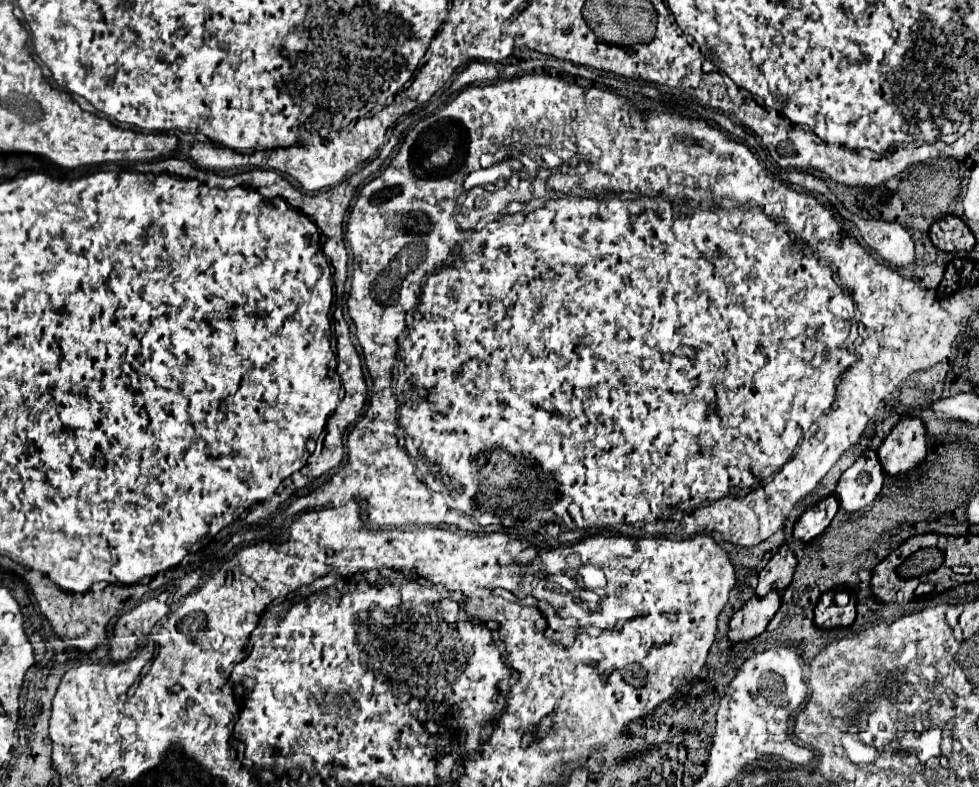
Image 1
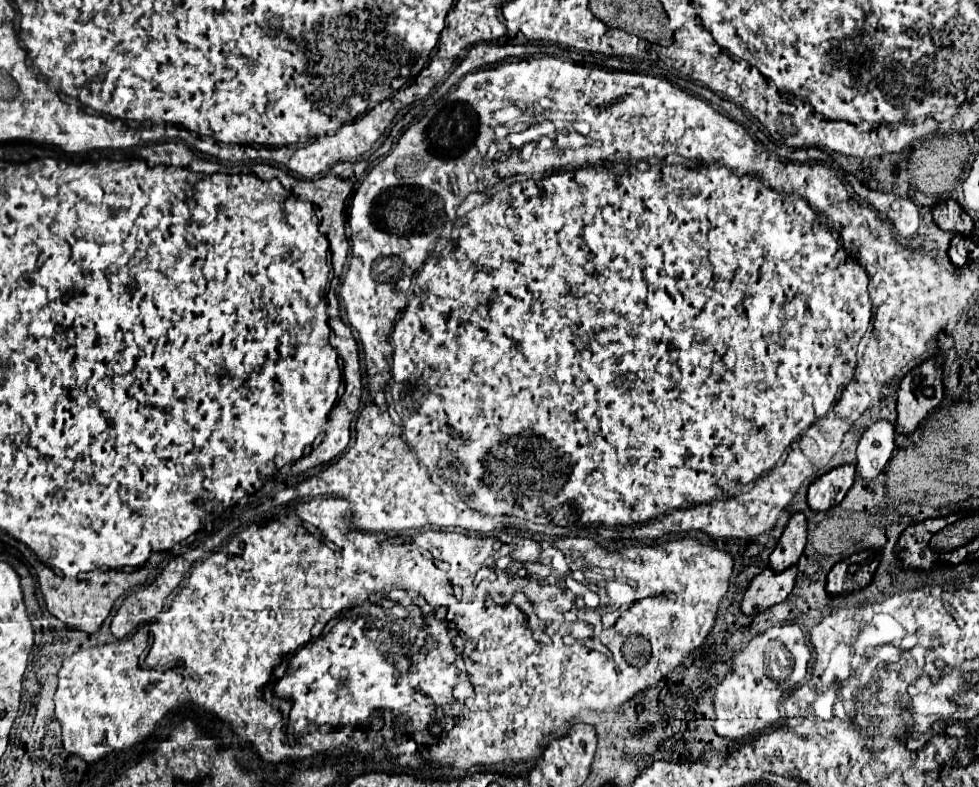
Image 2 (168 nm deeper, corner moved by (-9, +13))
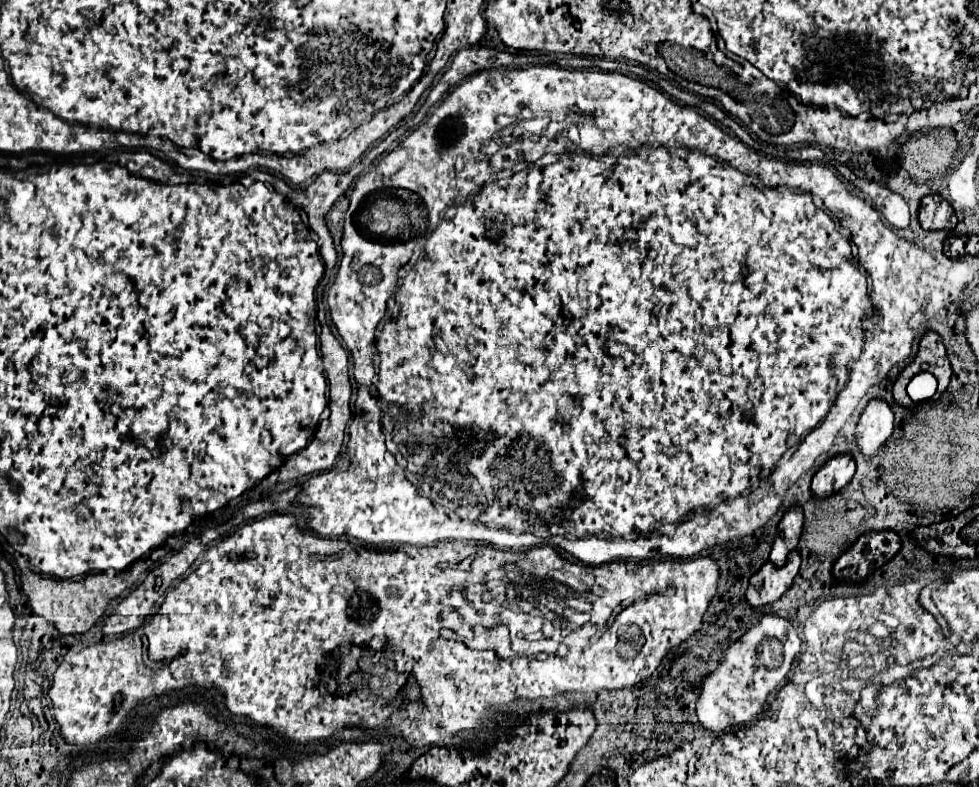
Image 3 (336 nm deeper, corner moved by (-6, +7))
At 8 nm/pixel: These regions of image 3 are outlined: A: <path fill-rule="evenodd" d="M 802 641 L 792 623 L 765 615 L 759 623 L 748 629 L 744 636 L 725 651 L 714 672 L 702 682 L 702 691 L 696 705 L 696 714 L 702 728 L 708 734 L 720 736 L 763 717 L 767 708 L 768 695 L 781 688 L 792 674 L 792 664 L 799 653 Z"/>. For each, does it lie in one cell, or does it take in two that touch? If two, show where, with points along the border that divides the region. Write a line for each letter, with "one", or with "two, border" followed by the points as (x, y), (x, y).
A: one

